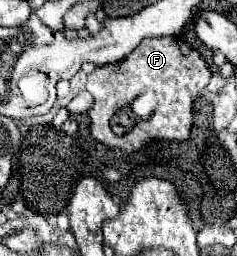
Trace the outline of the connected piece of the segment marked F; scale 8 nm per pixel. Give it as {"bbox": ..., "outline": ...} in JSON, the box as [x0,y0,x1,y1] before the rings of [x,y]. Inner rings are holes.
{"bbox":[87,37,211,153],"outline":[[[179,37],[145,39],[121,63],[95,67],[95,71],[89,73],[87,91],[93,95],[93,107],[89,109],[93,139],[129,153],[139,151],[151,139],[187,141],[193,125],[193,101],[205,89],[209,77],[211,69],[201,53]],[[125,105],[135,111],[137,121],[129,133],[115,135],[109,127],[109,119]]]}

